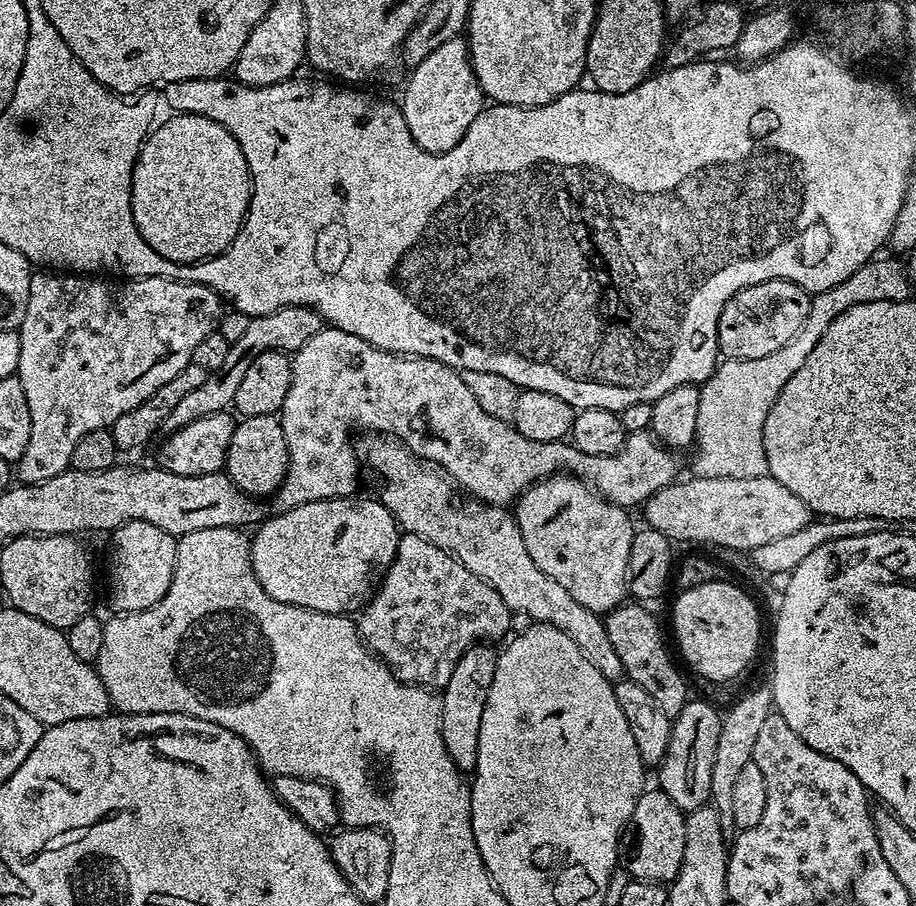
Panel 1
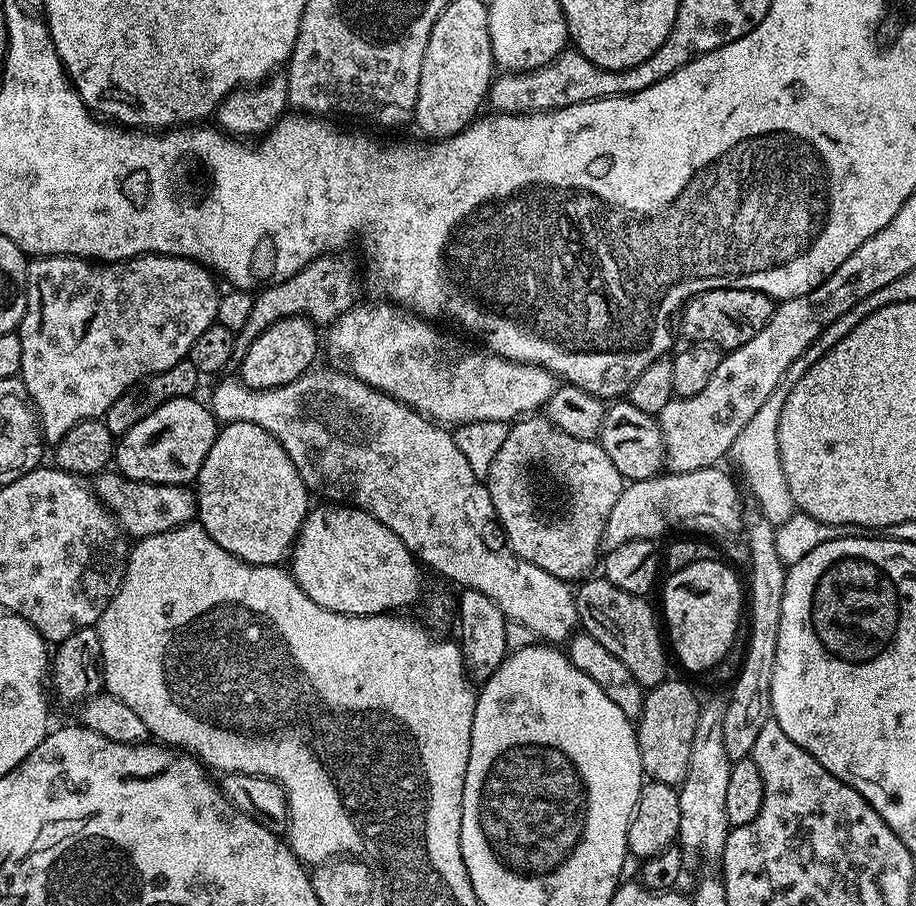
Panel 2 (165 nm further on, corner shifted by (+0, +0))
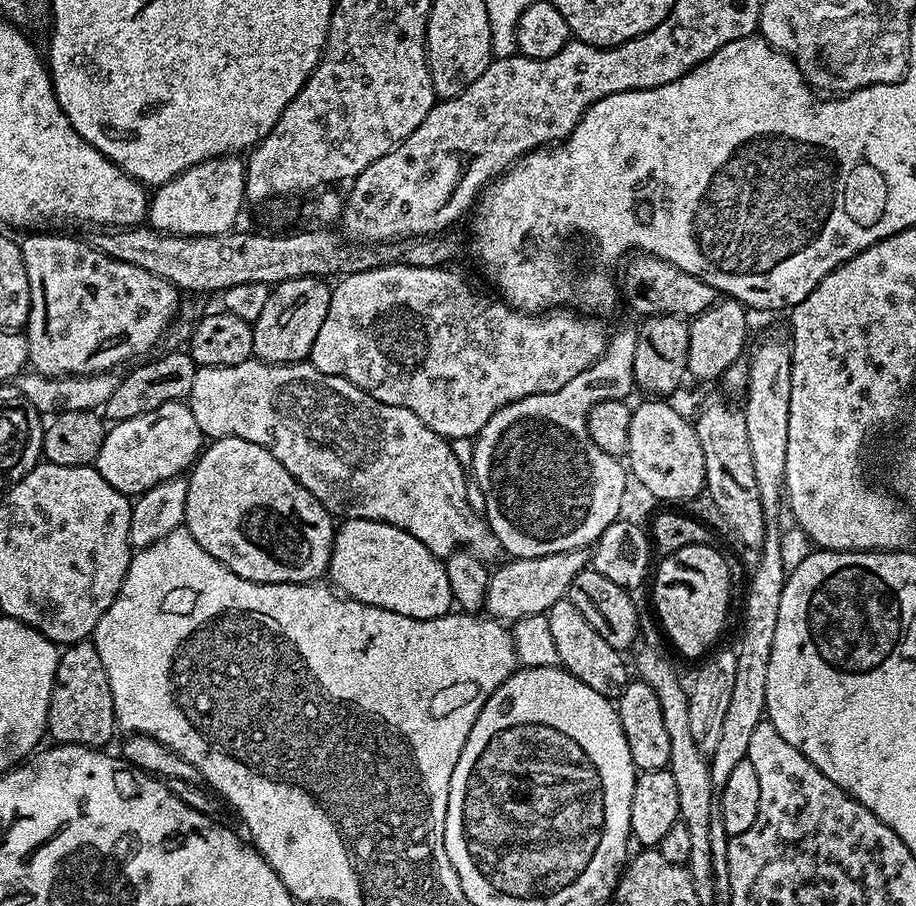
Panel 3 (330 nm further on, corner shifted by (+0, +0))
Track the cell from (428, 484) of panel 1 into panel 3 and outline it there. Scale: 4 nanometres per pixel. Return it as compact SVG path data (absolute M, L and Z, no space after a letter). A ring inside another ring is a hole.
M253 358L238 366L226 366L225 368L197 367L194 374L194 386L190 386L190 394L186 403L192 409L194 422L198 422L200 431L204 433L205 437L237 436L238 438L246 438L246 442L254 442L258 446L268 448L270 454L274 454L274 458L278 458L278 462L282 462L282 466L286 466L286 470L290 470L292 477L303 488L310 490L310 494L314 494L314 498L318 498L318 502L322 502L324 509L331 512L333 517L350 520L377 520L378 522L386 522L390 526L398 526L402 530L414 534L414 538L418 538L418 542L422 542L422 546L426 546L426 550L430 550L434 555L441 558L447 558L451 552L459 552L464 549L473 552L478 559L485 562L501 559L499 556L502 556L502 549L498 538L488 527L487 519L481 513L475 512L466 498L466 469L458 462L458 458L454 458L451 443L445 437L439 436L434 430L430 430L426 426L426 422L422 422L422 418L418 418L418 414L414 414L402 406L390 406L386 402L378 402L346 378L322 374L310 362L271 365L263 364L261 360Z

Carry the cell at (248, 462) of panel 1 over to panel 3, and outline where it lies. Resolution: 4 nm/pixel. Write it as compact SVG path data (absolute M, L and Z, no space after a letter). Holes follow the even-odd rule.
M221 436L213 439L197 456L196 463L192 465L186 479L188 489L184 507L184 524L188 533L196 539L198 546L202 546L202 550L206 550L211 556L218 558L218 562L225 564L231 572L255 584L310 584L319 581L327 573L332 543L336 537L334 517L331 512L324 509L322 502L318 502L318 498L314 498L314 494L310 494L310 490L303 488L292 477L290 470L286 470L286 466L282 466L282 462L278 462L278 458L274 458L274 454L270 454L268 448L258 446L254 442L246 442L246 438L237 436Z

